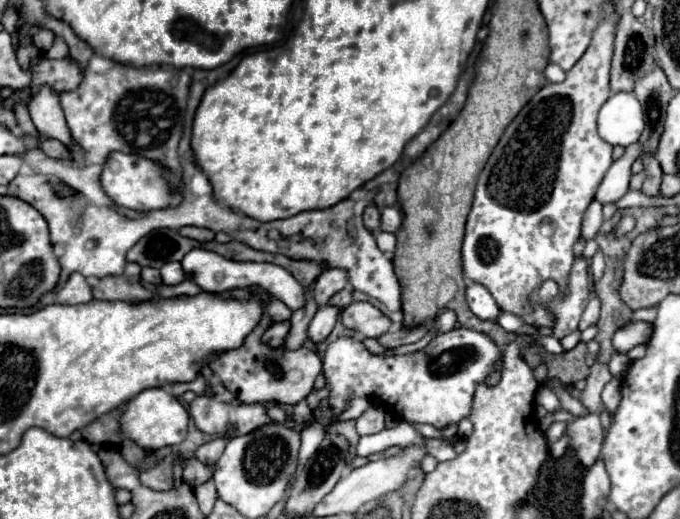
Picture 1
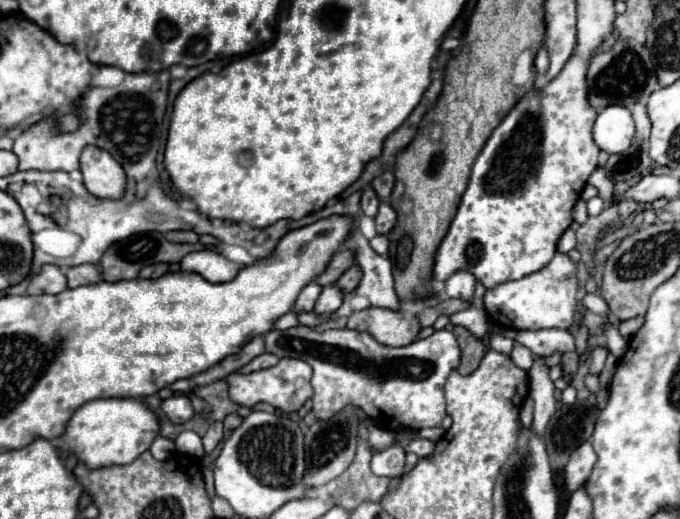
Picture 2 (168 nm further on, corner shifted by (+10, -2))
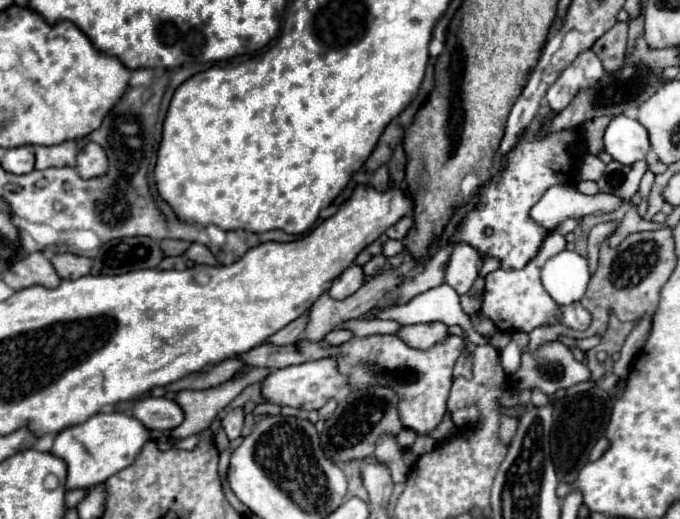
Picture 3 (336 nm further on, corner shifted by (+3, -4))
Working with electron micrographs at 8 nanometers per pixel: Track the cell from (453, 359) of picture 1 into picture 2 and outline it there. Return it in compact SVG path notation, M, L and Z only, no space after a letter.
M297 325L265 335L265 351L277 357L303 359L313 367L313 413L317 419L335 417L347 405L361 407L383 429L401 431L441 425L445 411L445 381L461 363L461 349L451 331L441 329L407 347L377 343L369 333L331 329L317 333Z

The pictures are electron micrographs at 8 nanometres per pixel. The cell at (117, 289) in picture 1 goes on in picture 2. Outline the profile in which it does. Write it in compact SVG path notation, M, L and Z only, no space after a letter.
M77 265L71 269L65 269L69 287L81 287L81 285L99 285L103 281L101 269L97 265Z

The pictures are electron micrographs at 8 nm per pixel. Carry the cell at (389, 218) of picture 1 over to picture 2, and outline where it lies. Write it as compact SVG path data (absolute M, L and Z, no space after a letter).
M383 201L383 203L379 205L379 213L377 213L377 217L375 217L377 233L387 235L387 233L393 229L395 221L397 221L397 213L395 213L395 209L393 209L389 203Z

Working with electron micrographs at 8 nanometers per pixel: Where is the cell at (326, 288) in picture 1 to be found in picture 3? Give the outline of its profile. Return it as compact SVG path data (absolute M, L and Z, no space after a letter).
M304 313L304 315L298 317L296 321L288 323L286 327L282 327L282 329L276 331L274 335L270 335L270 337L266 339L266 343L276 345L276 347L288 345L288 343L296 343L296 339L302 337L302 331L304 331L304 327L306 327L306 321L308 321L308 313Z

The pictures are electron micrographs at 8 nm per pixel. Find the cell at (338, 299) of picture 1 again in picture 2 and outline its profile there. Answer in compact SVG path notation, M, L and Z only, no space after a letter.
M353 265L353 267L349 267L349 269L337 279L335 285L337 285L343 293L351 293L351 291L357 287L359 279L361 279L361 271L359 271L357 265Z

